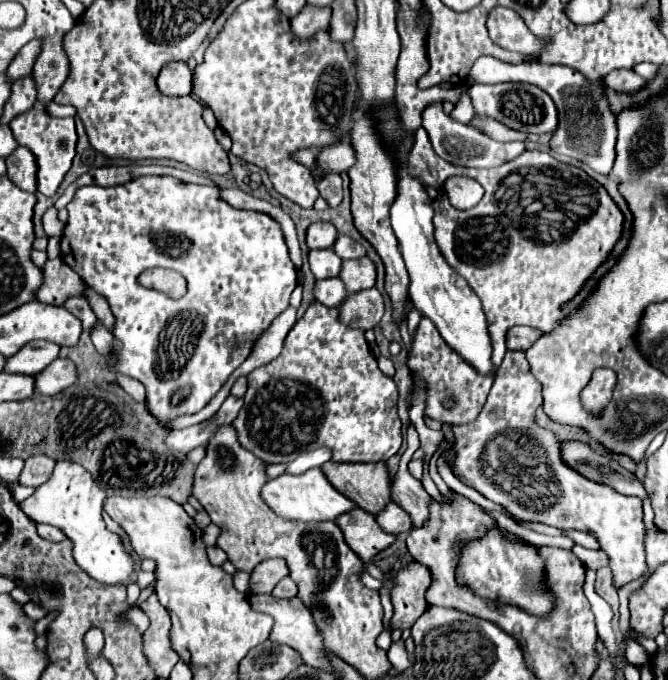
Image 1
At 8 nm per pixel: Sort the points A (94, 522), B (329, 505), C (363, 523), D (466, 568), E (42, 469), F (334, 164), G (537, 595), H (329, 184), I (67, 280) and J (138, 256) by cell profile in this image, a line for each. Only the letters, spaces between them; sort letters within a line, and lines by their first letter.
A
B
C
D G
E
F
H
I
J

